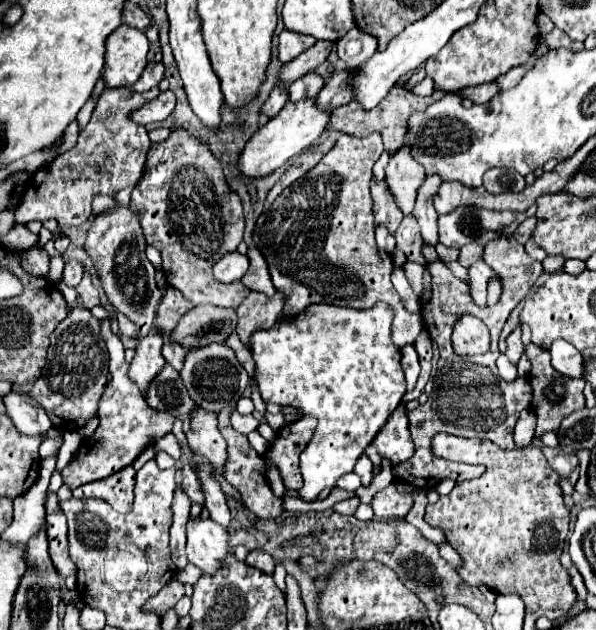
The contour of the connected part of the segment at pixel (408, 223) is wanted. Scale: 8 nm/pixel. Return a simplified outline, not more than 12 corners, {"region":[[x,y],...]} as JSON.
{"region":[[412,215],[402,219],[396,247],[410,261],[426,263],[420,227]]}

